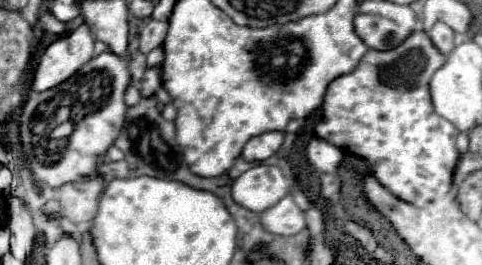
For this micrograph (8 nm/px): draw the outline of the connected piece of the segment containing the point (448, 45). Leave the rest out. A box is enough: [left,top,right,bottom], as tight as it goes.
[428,21,454,55]

